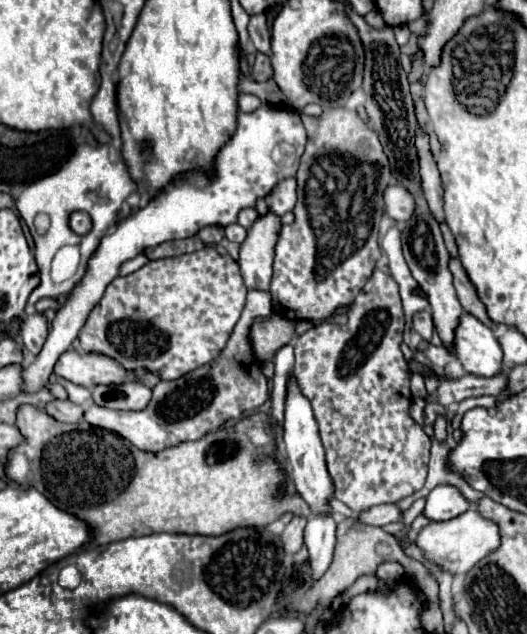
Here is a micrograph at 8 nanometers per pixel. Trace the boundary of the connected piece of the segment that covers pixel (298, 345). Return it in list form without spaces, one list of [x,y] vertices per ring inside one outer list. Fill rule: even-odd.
[[[373,270],[371,278],[355,298],[349,310],[347,324],[321,322],[307,330],[295,342],[295,380],[301,394],[309,400],[319,426],[319,436],[327,454],[327,468],[335,482],[335,498],[345,502],[355,514],[361,514],[377,504],[399,502],[405,496],[421,490],[427,476],[431,438],[409,416],[411,390],[409,368],[401,352],[405,316],[397,282],[391,274]]]

